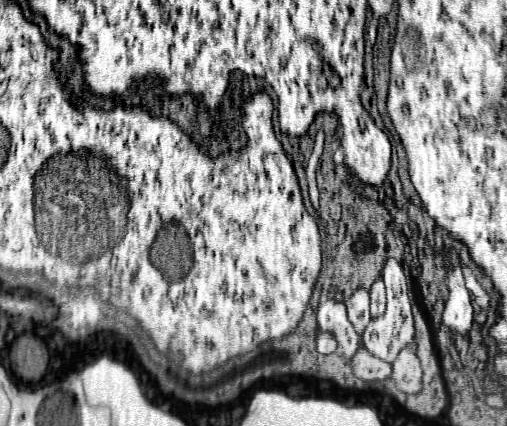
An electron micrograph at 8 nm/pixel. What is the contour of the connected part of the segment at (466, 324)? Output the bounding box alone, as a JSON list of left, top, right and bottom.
[442,260,472,334]

